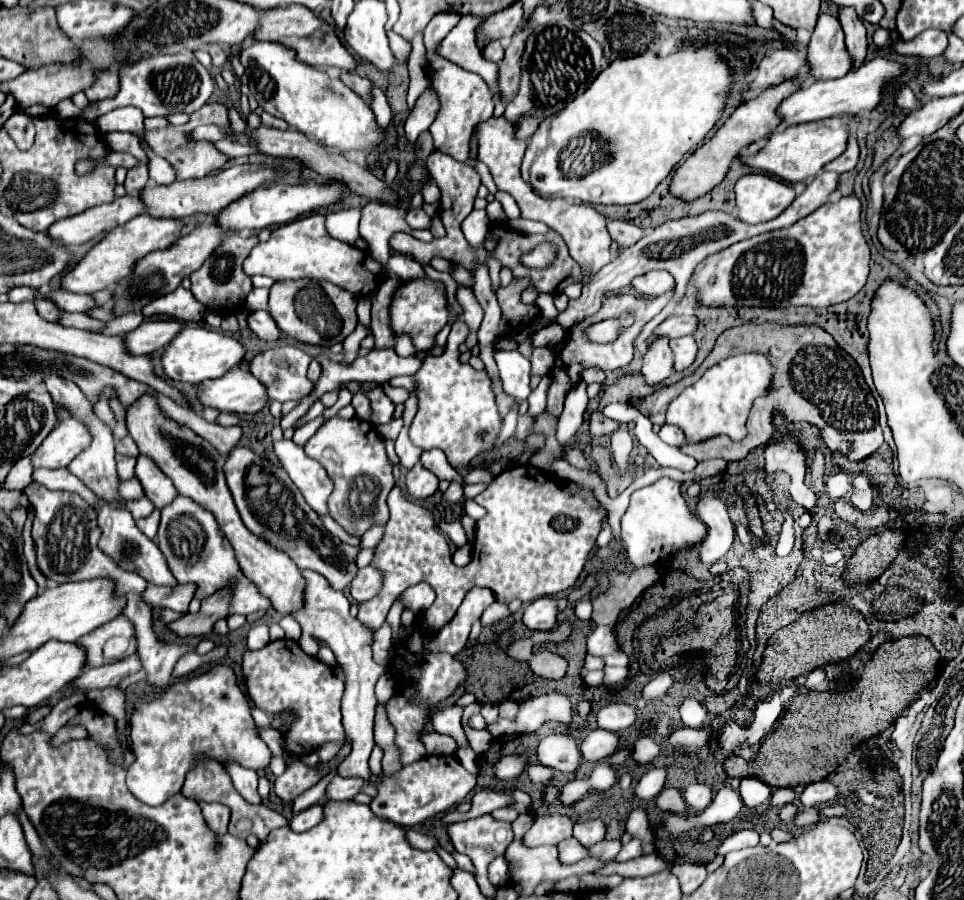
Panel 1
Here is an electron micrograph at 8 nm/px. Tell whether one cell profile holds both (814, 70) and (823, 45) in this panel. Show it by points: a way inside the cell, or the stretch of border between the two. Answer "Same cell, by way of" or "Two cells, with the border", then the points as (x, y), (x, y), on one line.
Same cell, by way of (819, 60)

